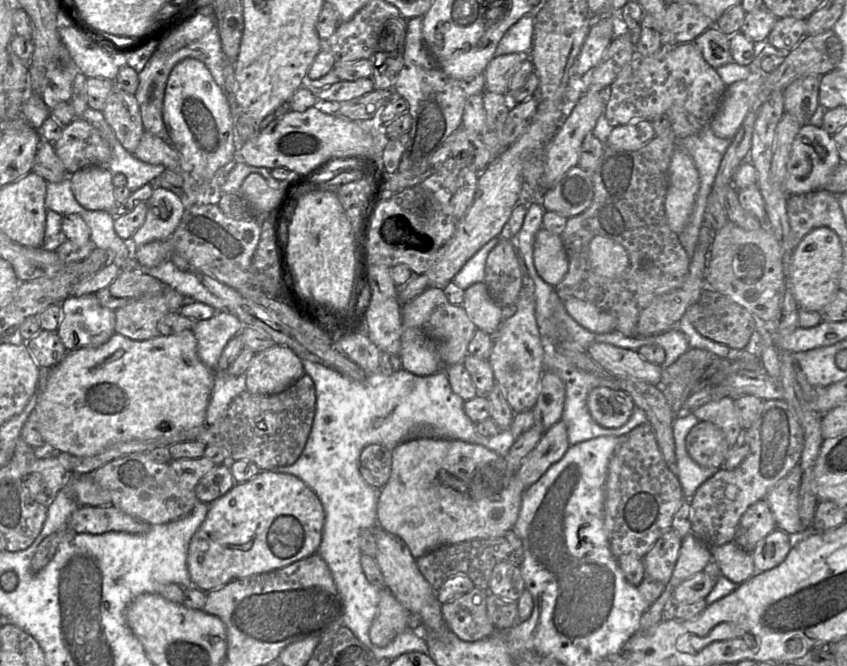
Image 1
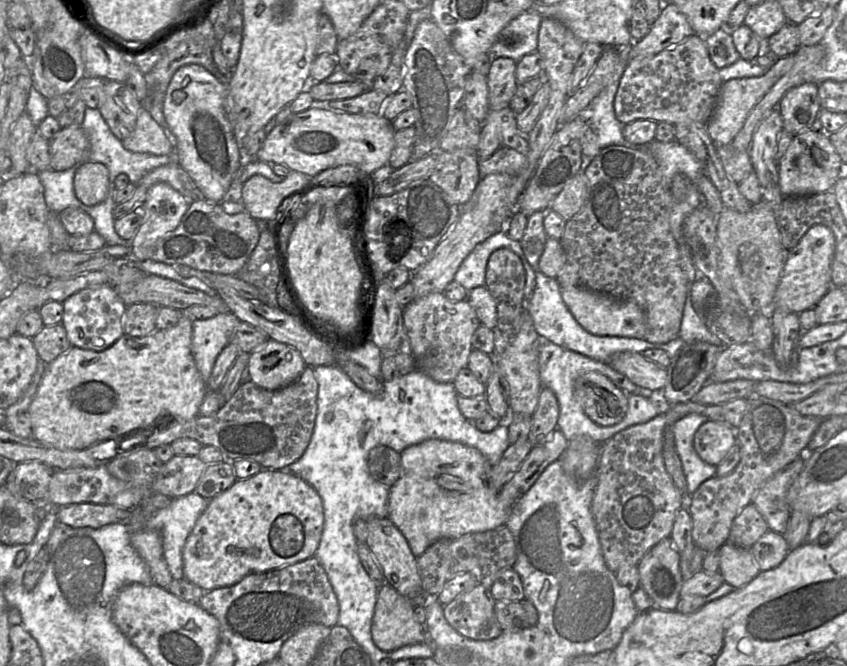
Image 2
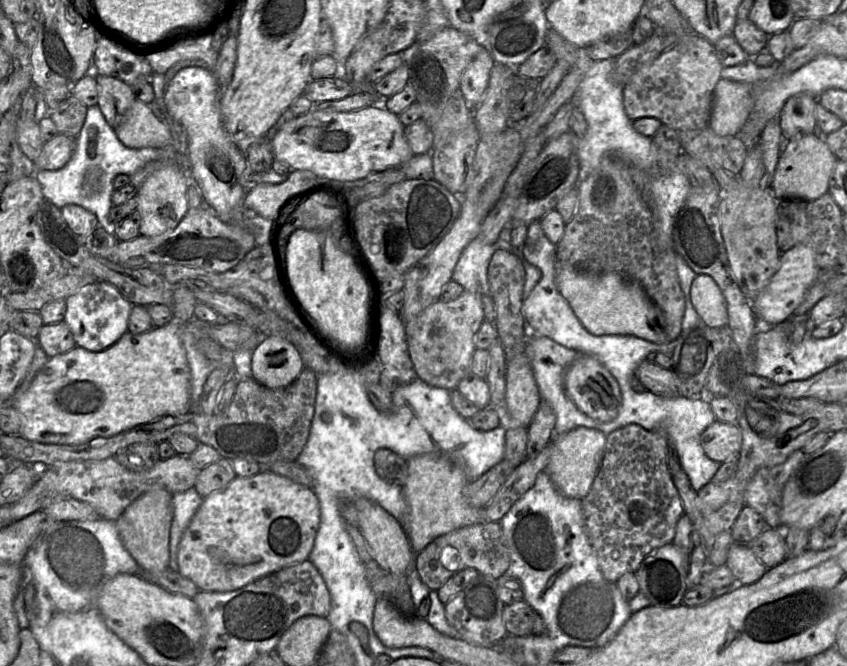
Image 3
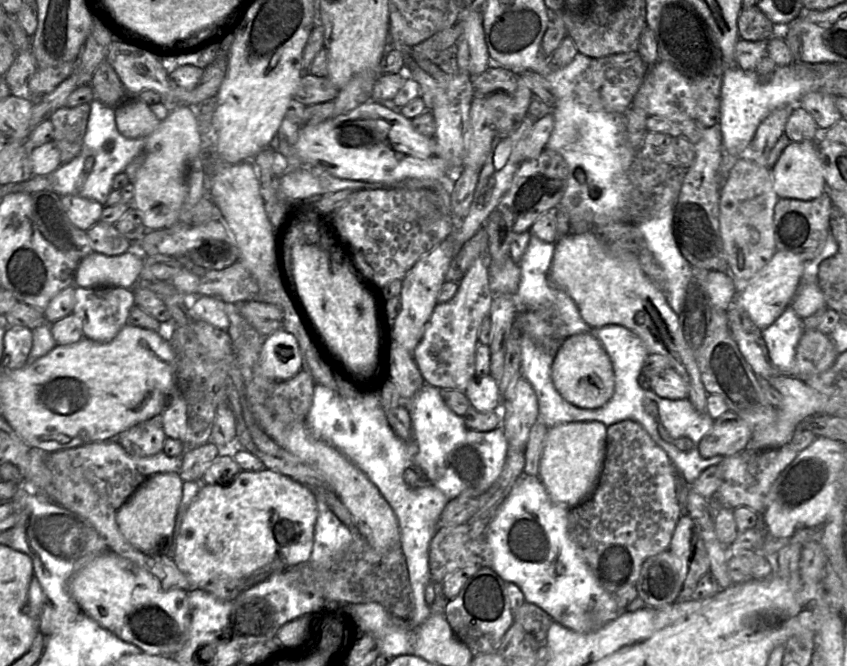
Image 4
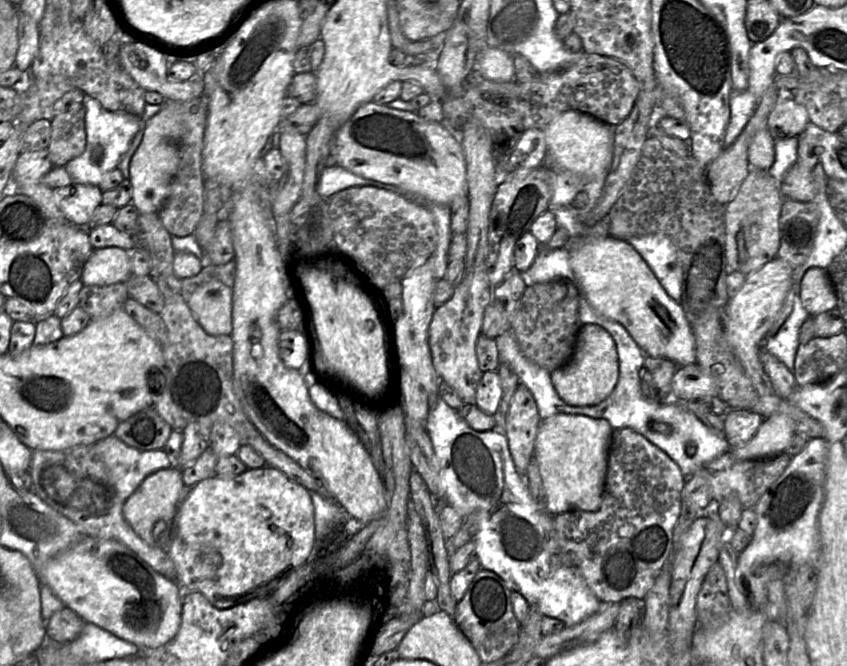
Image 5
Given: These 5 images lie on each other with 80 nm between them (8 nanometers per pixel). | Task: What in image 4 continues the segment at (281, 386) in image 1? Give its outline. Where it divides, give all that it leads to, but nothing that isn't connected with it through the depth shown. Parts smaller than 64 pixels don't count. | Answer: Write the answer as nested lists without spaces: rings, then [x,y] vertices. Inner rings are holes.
[[[280,329],[265,337],[259,373],[273,381],[286,381],[304,369],[303,355],[294,335]]]

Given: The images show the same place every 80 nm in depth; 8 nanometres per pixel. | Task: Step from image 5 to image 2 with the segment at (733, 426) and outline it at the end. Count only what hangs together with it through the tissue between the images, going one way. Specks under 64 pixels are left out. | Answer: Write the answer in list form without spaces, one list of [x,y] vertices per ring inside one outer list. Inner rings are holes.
[[[707,420],[694,435],[695,451],[704,462],[719,465],[738,443],[735,429],[728,423]]]

